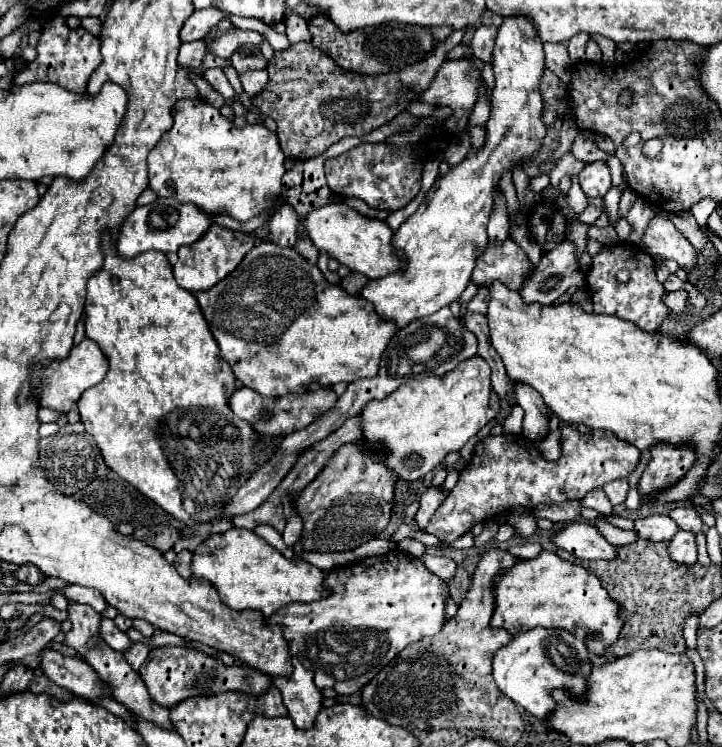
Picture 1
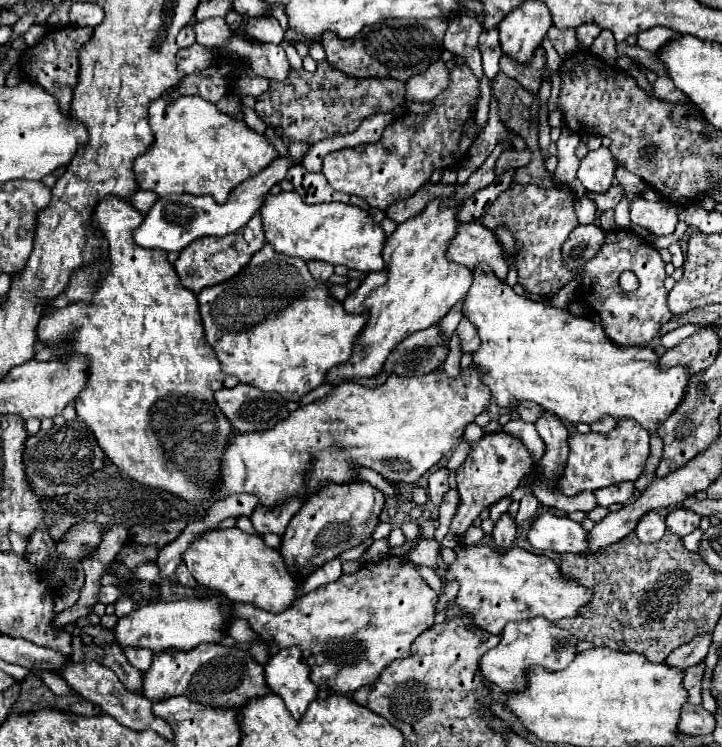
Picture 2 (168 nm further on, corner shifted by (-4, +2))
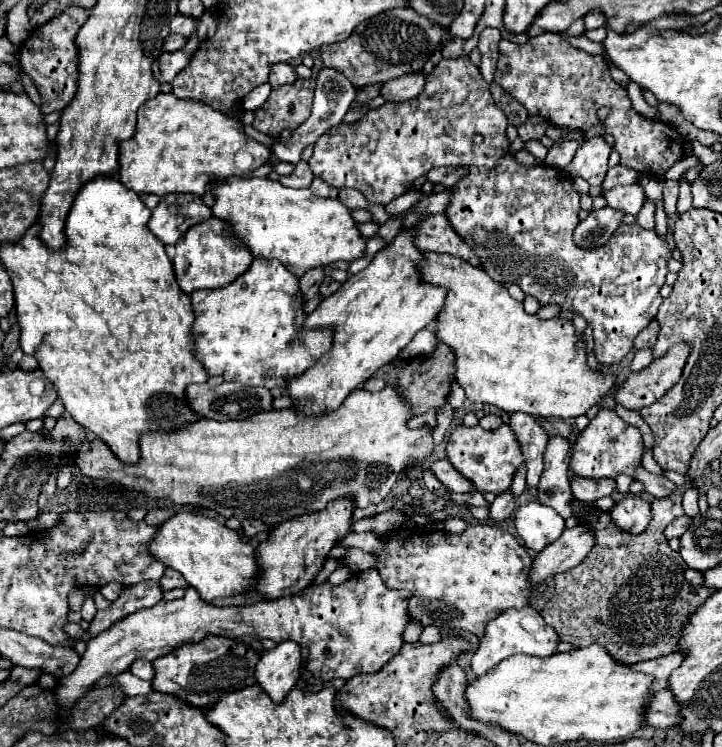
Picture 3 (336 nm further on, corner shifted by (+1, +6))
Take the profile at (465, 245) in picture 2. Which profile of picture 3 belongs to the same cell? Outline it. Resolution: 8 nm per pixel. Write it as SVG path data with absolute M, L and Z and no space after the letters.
M432 214L426 220L416 224L416 246L424 252L448 252L460 258L466 258L474 266L480 266L480 258L472 250L468 242L464 242L462 236L454 230L454 226L448 222L446 214Z

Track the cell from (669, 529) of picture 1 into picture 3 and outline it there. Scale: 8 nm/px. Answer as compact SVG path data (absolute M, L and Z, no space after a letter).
M628 496L612 508L610 518L622 530L632 532L632 534L640 534L650 524L652 512L650 512L648 502L644 502L642 498L636 498L636 496Z

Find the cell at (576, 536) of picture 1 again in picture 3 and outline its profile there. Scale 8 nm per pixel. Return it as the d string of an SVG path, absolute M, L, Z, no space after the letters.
M528 502L520 506L514 514L514 526L518 536L524 540L524 546L536 552L558 540L566 528L564 518L540 502Z

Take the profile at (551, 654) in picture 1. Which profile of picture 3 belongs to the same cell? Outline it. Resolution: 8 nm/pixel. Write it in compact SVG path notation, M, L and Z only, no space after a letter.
M524 606L524 610L504 610L500 616L496 616L492 622L488 622L486 634L480 640L480 644L472 656L472 672L476 676L484 676L488 670L498 666L504 658L510 658L512 654L548 658L558 652L556 650L558 644L560 644L560 638L556 634L556 630L546 626L542 616L532 606Z

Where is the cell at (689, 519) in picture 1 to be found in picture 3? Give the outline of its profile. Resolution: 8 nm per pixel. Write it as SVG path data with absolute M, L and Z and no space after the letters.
M680 516L680 518L676 518L676 520L672 520L668 526L666 526L666 530L664 530L664 536L666 538L674 538L674 536L682 536L684 534L684 530L688 530L690 528L690 522L692 522L692 518L690 516Z

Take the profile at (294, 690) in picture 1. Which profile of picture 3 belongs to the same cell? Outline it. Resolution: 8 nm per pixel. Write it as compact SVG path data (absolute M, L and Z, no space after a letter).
M292 640L280 642L262 654L256 666L256 680L262 690L276 702L284 702L300 678L300 646Z

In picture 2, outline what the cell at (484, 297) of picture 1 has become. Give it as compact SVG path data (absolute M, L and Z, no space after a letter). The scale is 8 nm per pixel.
M463 318L457 326L457 336L461 340L461 352L463 354L473 354L479 346L479 336L477 336L477 330L469 324L467 318Z

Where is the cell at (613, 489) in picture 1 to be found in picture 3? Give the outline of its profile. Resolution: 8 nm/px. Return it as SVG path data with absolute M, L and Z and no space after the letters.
M570 478L570 482L572 482L574 498L582 502L590 502L590 504L594 504L598 498L610 496L616 490L616 482L608 478L602 478L600 482L592 478Z

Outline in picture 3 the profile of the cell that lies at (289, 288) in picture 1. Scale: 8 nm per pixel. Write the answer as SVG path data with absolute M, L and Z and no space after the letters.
M254 258L252 266L238 276L234 282L214 290L196 290L190 294L194 310L194 342L196 358L204 364L210 376L224 376L226 382L240 382L244 386L264 386L268 390L286 390L288 382L300 376L306 368L314 366L332 346L330 328L304 328L304 298L300 292L298 278L286 270L280 260Z

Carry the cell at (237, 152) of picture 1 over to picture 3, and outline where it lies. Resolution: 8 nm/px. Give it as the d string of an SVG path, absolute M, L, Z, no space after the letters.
M160 92L156 98L146 100L138 110L138 126L132 140L120 142L120 172L118 180L138 192L138 194L156 194L164 196L170 192L190 192L190 194L204 194L204 188L210 180L230 178L230 176L246 176L270 158L270 148L256 142L254 138L246 136L240 128L242 122L232 118L220 110L214 110L206 102L200 100L184 100L176 98L174 94Z

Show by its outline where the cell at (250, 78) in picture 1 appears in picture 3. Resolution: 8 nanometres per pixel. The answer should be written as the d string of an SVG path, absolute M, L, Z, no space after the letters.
M262 84L262 86L254 88L254 90L250 90L250 94L246 94L246 98L242 102L244 110L256 110L256 108L260 108L266 102L270 90L272 90L270 84Z

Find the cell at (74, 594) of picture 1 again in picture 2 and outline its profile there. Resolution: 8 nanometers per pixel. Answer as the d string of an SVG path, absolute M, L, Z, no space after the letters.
M103 586L101 594L99 594L99 602L101 604L113 604L119 596L121 596L121 590L117 586Z

